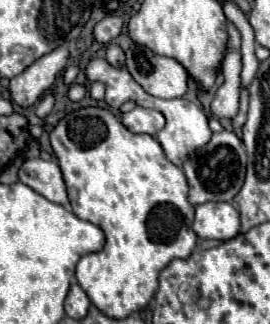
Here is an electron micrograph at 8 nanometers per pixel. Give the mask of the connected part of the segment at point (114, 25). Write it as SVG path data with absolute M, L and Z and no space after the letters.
M107 16L101 22L97 22L97 26L95 26L95 40L101 42L101 44L107 44L107 42L115 40L121 34L123 26L125 26L123 18Z

